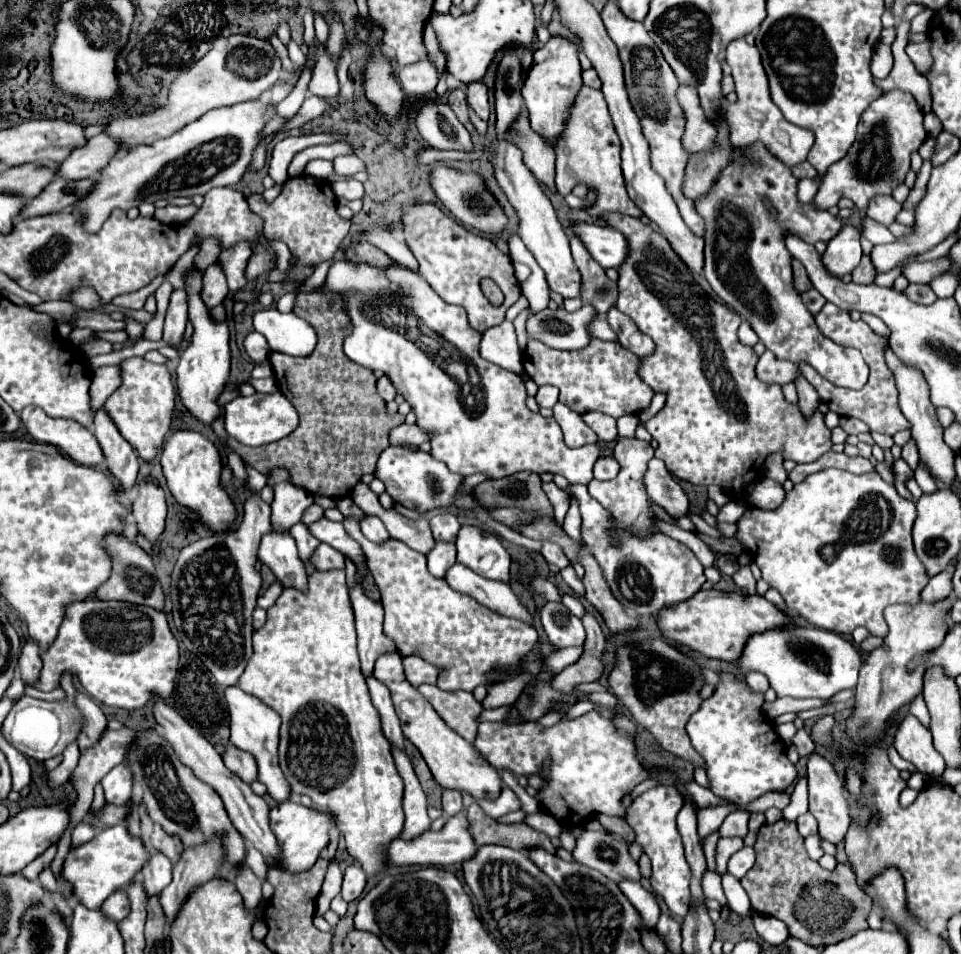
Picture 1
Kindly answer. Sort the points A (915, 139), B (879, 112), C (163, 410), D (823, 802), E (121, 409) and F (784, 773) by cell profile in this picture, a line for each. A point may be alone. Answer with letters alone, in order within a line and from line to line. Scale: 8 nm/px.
A B
C E
D
F

